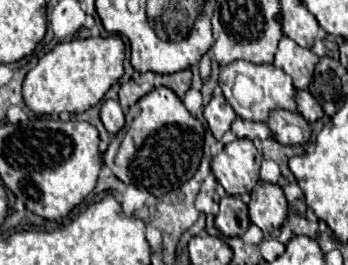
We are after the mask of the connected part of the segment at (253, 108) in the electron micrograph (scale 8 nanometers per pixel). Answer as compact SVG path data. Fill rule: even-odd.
M233 61L231 65L227 65L227 67L221 69L219 87L223 89L223 95L225 95L225 99L231 103L233 111L235 111L241 119L247 119L247 121L267 121L267 117L269 117L269 113L271 113L273 109L289 109L289 111L295 111L295 87L293 87L289 75L285 75L285 71L277 69L275 65L255 65L255 63L249 63L249 61ZM237 75L245 75L245 77L249 77L255 85L259 85L259 87L263 89L263 97L261 97L259 101L249 103L247 107L239 105L237 99L233 97L233 93L231 93Z

